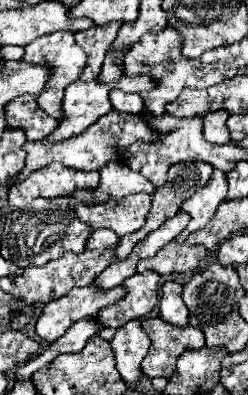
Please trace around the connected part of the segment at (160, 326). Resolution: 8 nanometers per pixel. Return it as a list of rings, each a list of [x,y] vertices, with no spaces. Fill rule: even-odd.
[[[163,319],[143,321],[143,329],[151,339],[151,349],[141,361],[141,371],[147,377],[171,377],[179,355],[187,349],[199,349],[205,345],[203,331],[187,325],[175,327]]]

